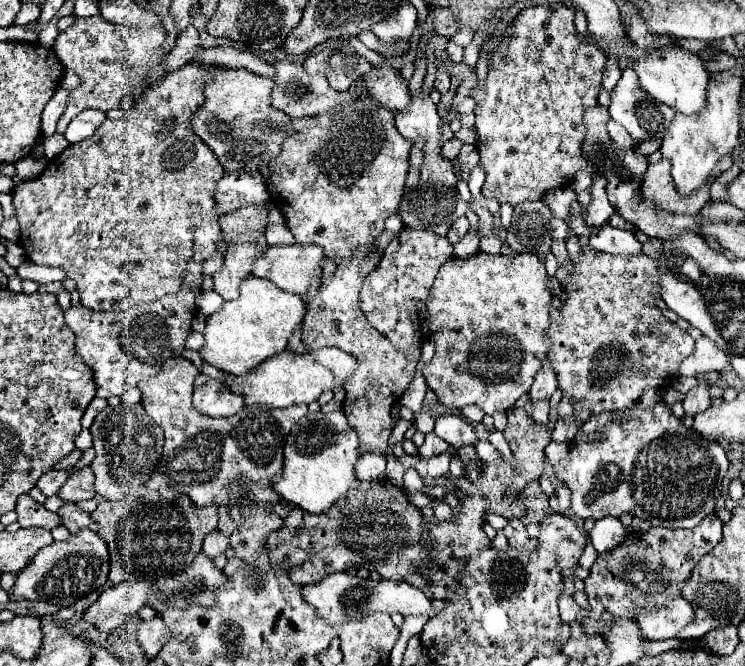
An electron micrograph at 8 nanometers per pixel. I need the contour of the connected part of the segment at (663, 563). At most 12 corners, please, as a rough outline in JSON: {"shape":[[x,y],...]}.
{"shape":[[694,529],[632,531],[590,569],[588,635],[682,595],[716,547]]}

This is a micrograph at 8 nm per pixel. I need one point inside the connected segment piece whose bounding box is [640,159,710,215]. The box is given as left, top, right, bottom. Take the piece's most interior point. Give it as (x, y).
(657, 183)

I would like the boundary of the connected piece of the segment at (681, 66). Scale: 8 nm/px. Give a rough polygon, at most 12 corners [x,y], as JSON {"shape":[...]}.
{"shape":[[680,47],[636,61],[644,91],[678,113],[706,105],[710,75]]}

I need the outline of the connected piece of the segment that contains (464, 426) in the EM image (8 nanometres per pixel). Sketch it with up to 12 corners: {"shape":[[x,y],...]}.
{"shape":[[458,415],[436,419],[434,433],[452,447],[474,447],[474,427]]}

